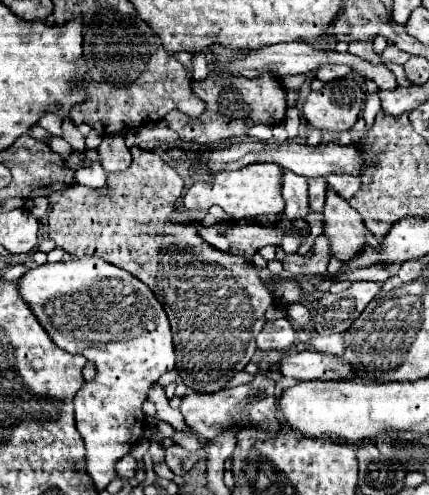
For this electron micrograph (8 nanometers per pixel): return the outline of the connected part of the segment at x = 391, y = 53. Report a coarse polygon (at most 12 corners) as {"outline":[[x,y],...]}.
{"outline":[[387,47],[381,53],[383,63],[405,65],[409,53]]}

